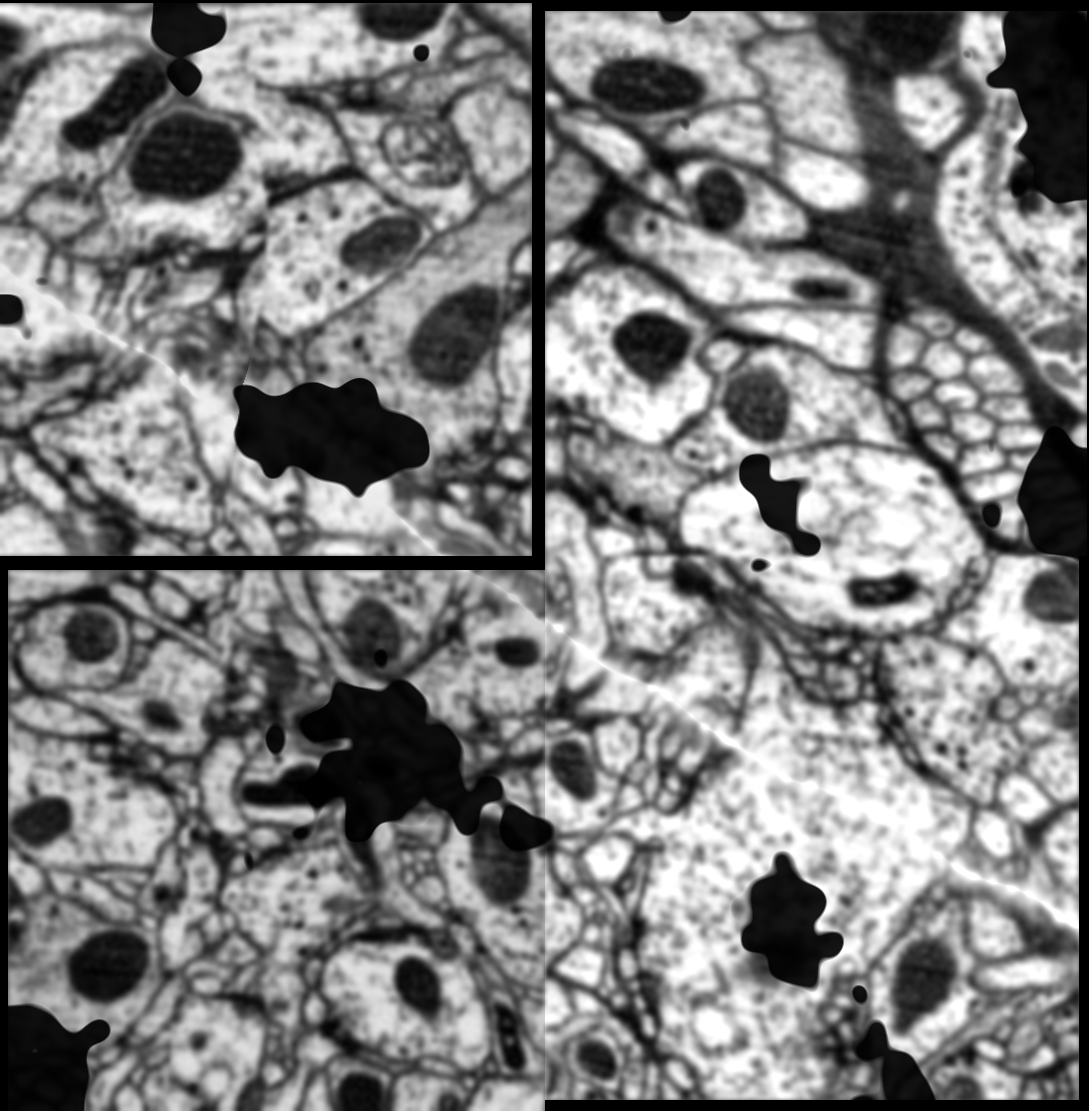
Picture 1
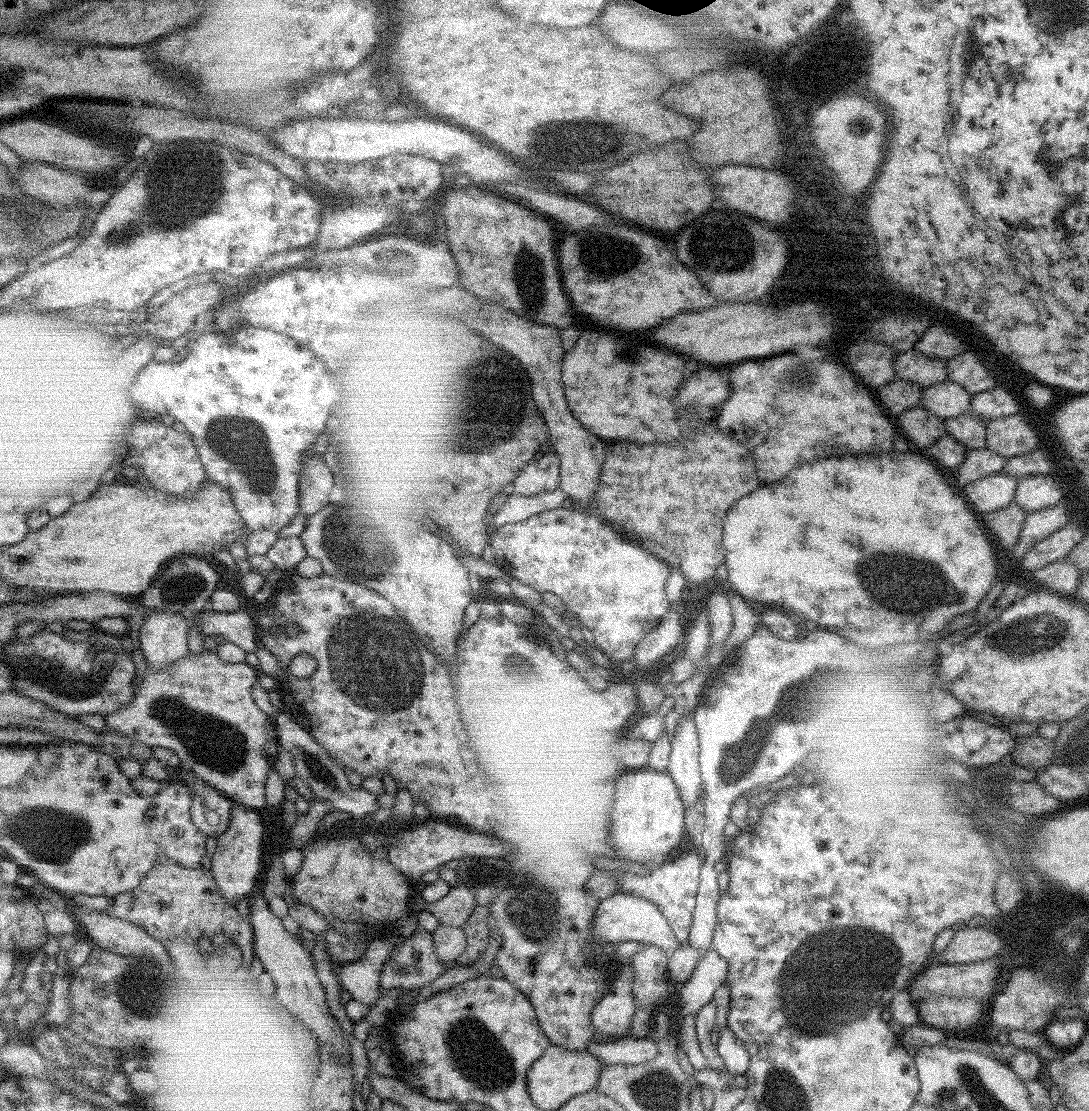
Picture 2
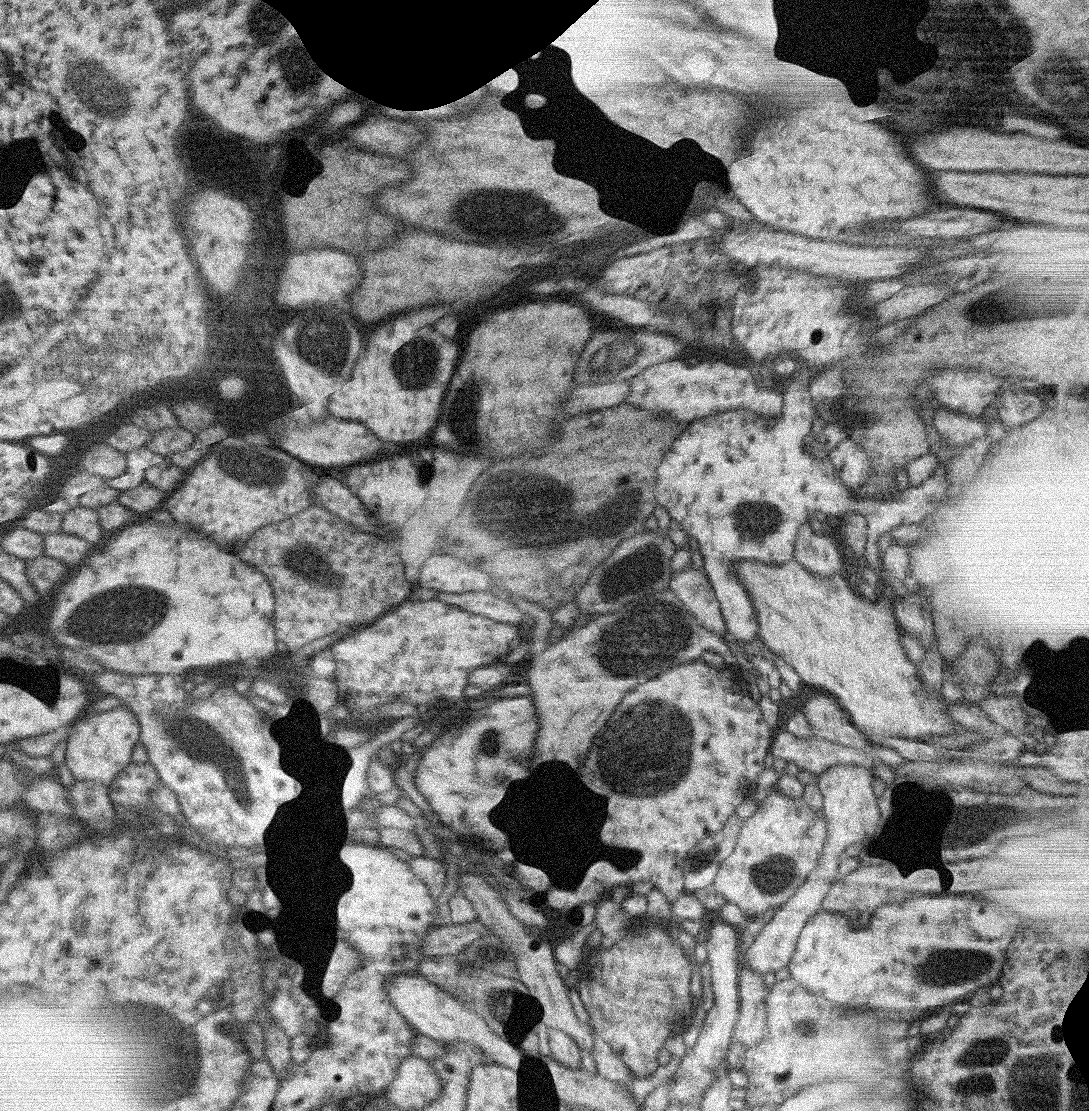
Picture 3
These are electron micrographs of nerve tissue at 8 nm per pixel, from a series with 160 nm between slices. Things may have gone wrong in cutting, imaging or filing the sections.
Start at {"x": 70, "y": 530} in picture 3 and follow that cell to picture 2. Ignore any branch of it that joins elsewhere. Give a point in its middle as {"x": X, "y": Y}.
{"x": 980, "y": 463}

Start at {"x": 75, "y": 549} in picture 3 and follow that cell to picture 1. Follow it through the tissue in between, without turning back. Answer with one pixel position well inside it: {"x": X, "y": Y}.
{"x": 982, "y": 489}

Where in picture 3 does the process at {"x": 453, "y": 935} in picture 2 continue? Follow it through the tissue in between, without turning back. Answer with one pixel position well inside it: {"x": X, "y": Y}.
{"x": 562, "y": 1050}

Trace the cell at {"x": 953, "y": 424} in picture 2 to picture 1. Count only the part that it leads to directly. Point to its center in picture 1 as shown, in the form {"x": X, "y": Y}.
{"x": 970, "y": 427}

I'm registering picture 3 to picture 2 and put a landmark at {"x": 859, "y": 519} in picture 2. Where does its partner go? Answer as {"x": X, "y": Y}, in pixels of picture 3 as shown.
{"x": 168, "y": 570}

